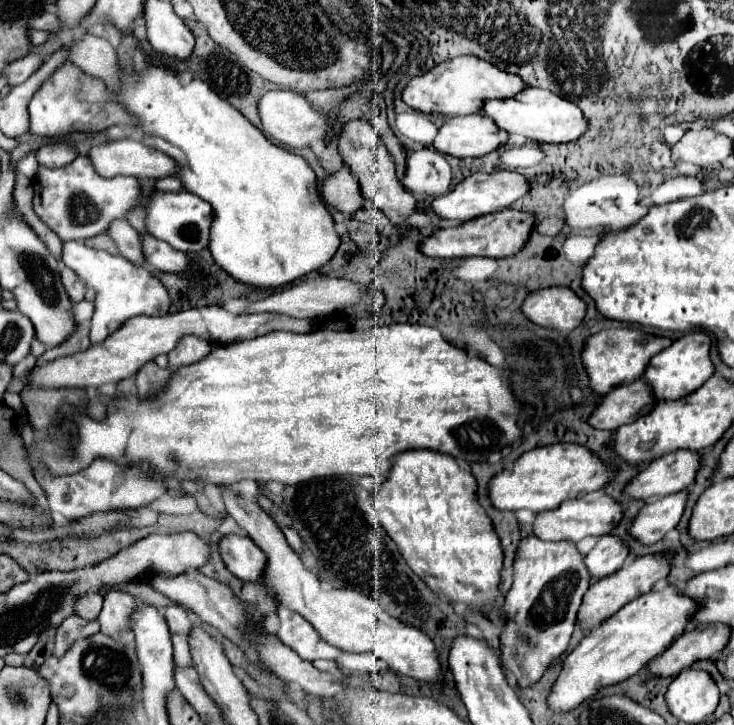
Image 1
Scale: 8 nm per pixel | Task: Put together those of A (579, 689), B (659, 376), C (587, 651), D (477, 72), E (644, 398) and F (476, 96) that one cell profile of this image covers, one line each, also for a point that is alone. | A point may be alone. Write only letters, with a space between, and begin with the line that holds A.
A C
B
D F
E

